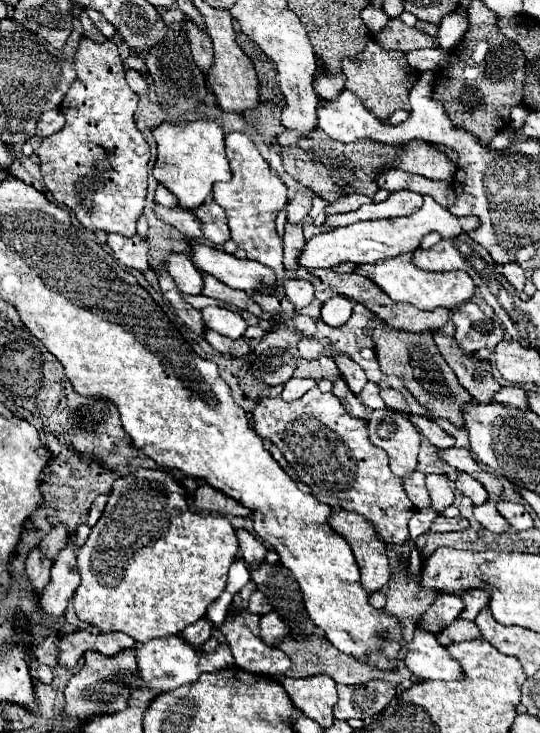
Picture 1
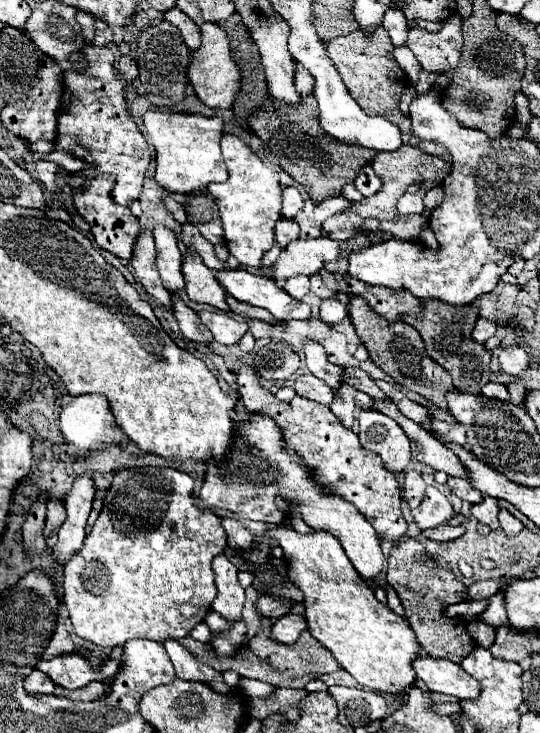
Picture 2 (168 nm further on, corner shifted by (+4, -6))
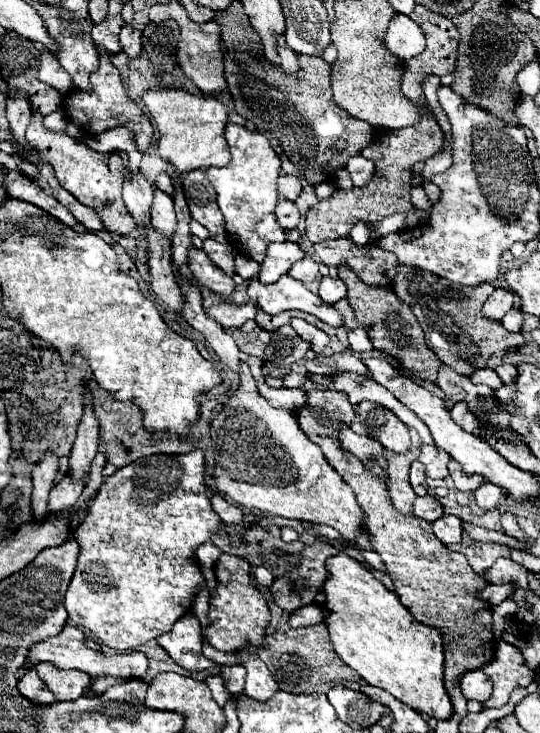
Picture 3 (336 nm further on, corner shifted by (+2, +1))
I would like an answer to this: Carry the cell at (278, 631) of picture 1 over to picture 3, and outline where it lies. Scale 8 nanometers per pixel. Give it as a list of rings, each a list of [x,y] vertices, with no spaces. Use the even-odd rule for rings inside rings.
[[[306,605],[306,607],[290,613],[290,617],[288,617],[288,625],[292,625],[292,629],[316,625],[320,621],[324,621],[324,609],[320,605]]]

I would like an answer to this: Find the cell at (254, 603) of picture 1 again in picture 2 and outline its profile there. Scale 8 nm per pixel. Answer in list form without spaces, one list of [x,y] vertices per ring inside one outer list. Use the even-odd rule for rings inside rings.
[[[264,594],[264,596],[260,596],[260,600],[258,600],[258,612],[260,612],[262,616],[266,616],[266,618],[272,618],[272,620],[282,618],[282,616],[288,614],[290,610],[292,610],[292,602],[286,600],[286,598],[272,598],[272,596]]]

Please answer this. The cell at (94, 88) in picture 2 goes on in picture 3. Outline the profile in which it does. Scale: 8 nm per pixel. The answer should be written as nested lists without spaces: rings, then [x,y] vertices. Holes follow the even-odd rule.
[[[100,55],[100,67],[98,71],[94,71],[90,75],[90,83],[92,89],[90,91],[82,91],[82,89],[70,89],[64,95],[64,111],[68,115],[68,119],[88,137],[100,135],[108,129],[116,129],[116,127],[128,127],[134,133],[134,143],[138,147],[138,151],[146,153],[146,149],[150,147],[154,129],[150,119],[142,113],[142,109],[126,95],[124,85],[122,85],[122,77],[120,71],[110,63],[108,55]]]

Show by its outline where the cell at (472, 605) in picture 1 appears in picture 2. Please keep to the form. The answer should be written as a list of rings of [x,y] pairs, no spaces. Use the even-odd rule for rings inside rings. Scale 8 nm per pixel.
[[[496,578],[496,580],[482,580],[482,582],[476,582],[468,588],[468,598],[472,600],[478,600],[478,598],[490,598],[494,596],[502,586],[504,586],[506,578]]]

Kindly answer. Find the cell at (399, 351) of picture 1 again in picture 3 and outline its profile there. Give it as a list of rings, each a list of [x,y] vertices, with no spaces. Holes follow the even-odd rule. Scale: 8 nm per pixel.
[[[338,267],[338,277],[346,283],[348,303],[354,309],[356,319],[364,325],[374,349],[394,357],[404,367],[404,373],[418,373],[420,379],[436,383],[436,375],[442,367],[442,361],[424,345],[422,325],[418,323],[412,309],[404,301],[398,301],[392,289],[364,285],[350,267]]]

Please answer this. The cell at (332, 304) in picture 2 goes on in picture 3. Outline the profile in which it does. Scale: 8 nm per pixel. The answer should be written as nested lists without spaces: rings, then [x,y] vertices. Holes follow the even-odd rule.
[[[322,277],[320,297],[328,305],[338,303],[340,299],[346,297],[346,285],[344,285],[344,281],[342,279],[332,279],[332,277]]]

